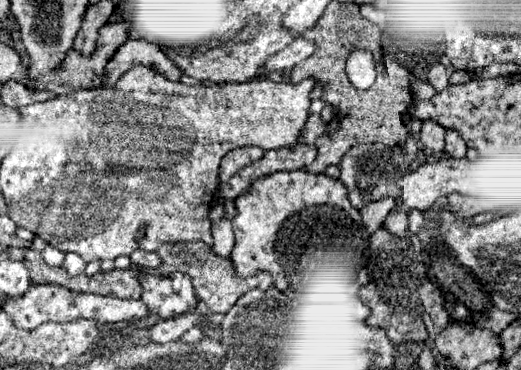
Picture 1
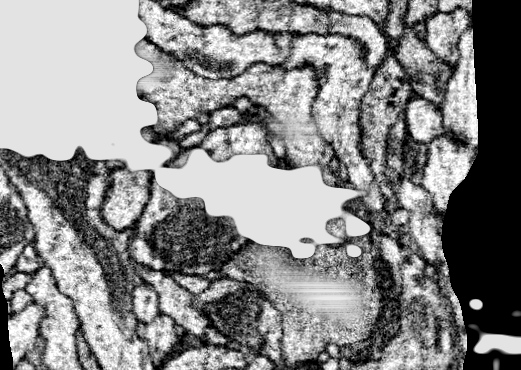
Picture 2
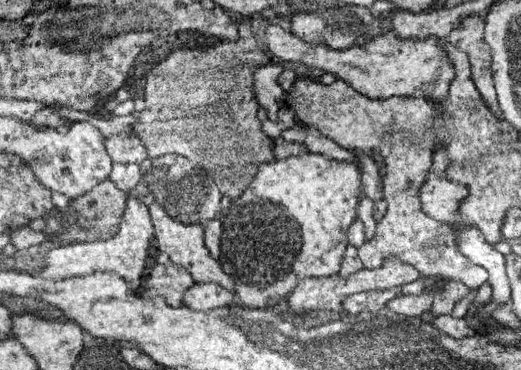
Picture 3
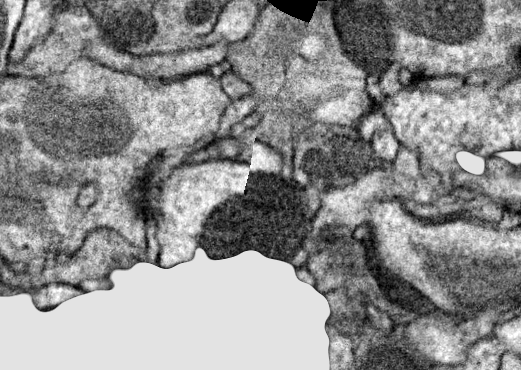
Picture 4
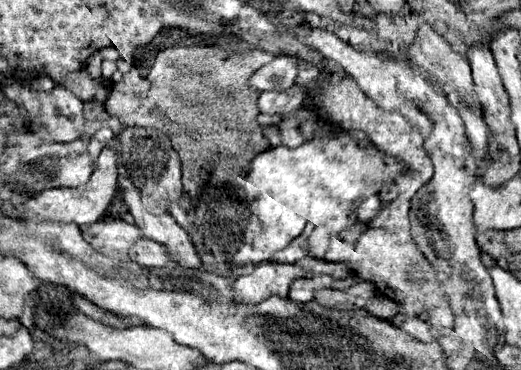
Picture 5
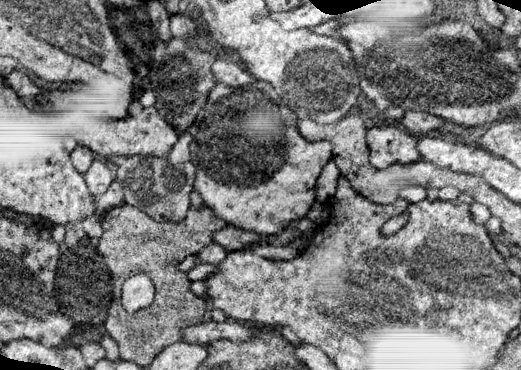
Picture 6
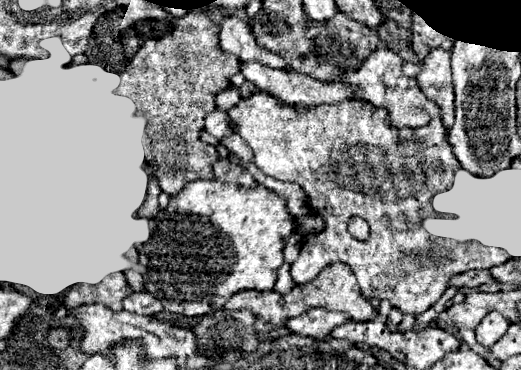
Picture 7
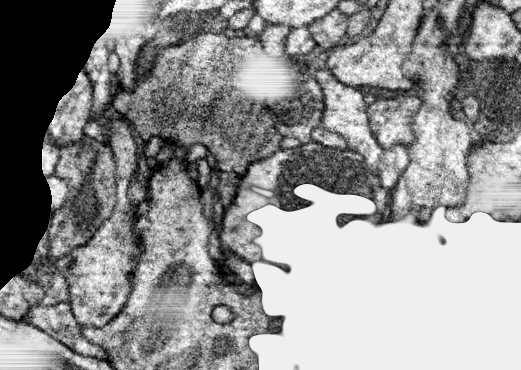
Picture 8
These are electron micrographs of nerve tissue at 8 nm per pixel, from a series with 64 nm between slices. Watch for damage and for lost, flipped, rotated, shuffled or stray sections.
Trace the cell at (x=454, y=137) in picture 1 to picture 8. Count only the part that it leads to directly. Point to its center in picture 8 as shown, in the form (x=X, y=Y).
(x=328, y=32)

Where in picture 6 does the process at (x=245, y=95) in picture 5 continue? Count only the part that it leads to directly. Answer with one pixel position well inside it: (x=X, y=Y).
(x=131, y=242)

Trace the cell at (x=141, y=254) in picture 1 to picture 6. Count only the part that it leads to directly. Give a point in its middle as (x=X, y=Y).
(x=414, y=193)

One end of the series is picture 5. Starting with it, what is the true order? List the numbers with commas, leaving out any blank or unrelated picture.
5, 2, 3, 8, 7, 4, 6, 1

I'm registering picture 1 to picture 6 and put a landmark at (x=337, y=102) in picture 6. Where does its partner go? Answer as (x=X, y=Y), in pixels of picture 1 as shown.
(x=241, y=320)

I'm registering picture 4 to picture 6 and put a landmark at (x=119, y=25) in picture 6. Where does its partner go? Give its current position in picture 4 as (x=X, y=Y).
(x=414, y=291)

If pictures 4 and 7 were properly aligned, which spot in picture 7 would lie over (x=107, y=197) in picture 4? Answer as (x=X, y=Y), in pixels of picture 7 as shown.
(x=340, y=228)

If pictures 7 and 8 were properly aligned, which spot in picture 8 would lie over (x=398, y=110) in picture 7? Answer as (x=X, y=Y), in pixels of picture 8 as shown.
(x=98, y=299)

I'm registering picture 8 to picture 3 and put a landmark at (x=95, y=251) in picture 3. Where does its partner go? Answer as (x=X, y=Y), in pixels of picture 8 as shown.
(x=385, y=39)

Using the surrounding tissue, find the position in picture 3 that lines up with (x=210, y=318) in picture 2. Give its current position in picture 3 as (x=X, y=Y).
(x=178, y=227)

